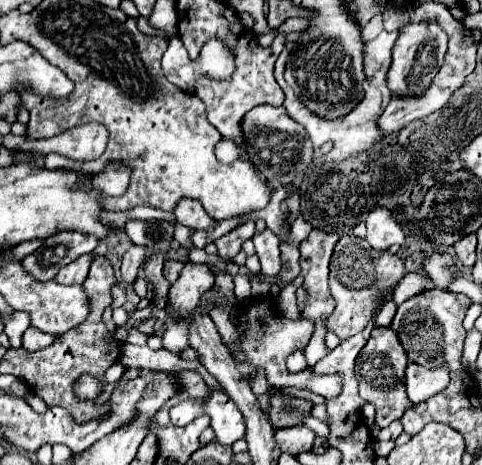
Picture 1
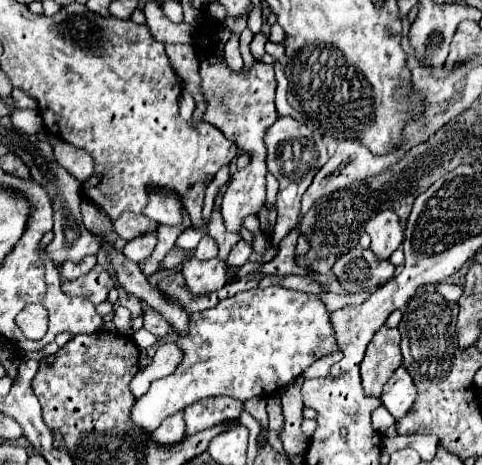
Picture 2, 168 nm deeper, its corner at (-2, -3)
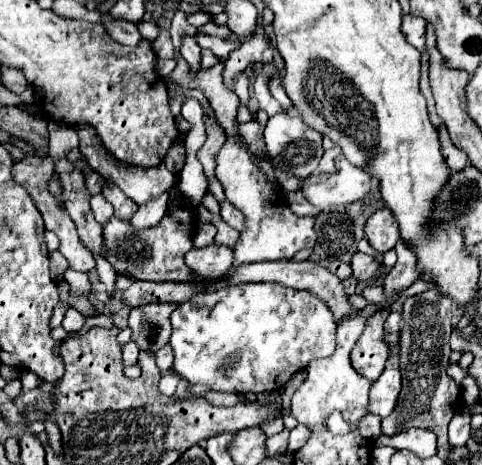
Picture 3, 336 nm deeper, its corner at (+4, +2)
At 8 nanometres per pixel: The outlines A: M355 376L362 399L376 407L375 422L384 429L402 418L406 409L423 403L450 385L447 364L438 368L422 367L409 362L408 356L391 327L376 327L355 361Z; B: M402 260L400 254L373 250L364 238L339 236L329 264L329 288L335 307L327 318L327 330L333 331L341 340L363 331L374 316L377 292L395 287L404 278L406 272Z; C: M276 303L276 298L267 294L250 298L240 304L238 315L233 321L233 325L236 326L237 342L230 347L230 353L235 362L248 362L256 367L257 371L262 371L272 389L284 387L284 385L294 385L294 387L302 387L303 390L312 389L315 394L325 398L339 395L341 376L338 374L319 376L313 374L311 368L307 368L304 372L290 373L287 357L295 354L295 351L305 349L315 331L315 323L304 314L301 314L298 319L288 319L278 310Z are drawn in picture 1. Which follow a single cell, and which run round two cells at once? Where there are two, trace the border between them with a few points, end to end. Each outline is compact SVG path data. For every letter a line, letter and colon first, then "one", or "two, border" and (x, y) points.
A: two, border (409, 362), (404, 368), (402, 379), (404, 394), (411, 405)
B: one
C: one

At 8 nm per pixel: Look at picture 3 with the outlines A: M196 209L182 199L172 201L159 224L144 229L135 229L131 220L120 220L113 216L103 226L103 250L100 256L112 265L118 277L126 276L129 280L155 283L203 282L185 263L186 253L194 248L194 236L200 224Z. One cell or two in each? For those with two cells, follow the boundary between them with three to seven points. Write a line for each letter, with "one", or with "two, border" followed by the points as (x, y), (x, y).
A: one

